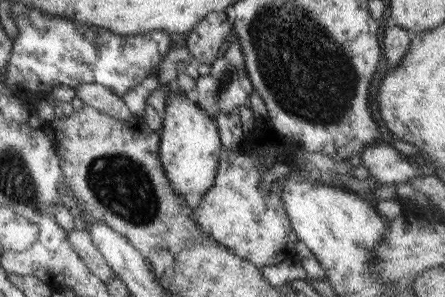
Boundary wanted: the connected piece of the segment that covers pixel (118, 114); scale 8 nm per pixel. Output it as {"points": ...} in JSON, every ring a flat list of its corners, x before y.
{"points":[[84,83,76,88,76,95,82,100,84,106,92,106,104,114,108,114,120,121,130,118,130,110,122,96,100,85,100,83]]}

